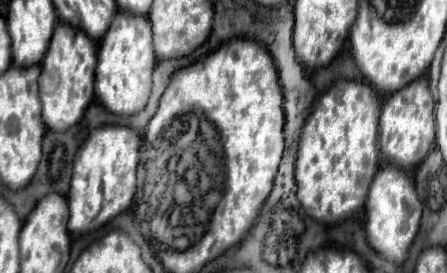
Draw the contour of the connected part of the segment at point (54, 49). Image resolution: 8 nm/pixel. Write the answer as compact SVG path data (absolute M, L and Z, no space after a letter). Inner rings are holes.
M60 22L54 30L40 72L42 120L48 130L66 132L84 118L84 112L94 98L94 68L96 68L96 42L88 38L82 30Z

